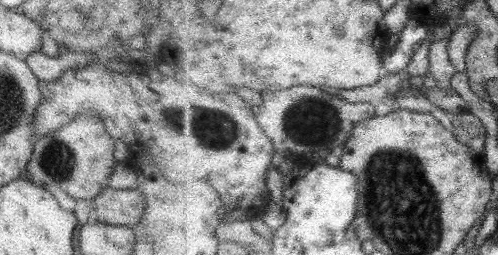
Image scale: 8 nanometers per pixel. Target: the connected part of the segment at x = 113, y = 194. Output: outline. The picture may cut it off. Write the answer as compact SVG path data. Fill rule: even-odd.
M104 188L90 199L93 220L108 225L130 226L138 223L146 201L139 189Z

